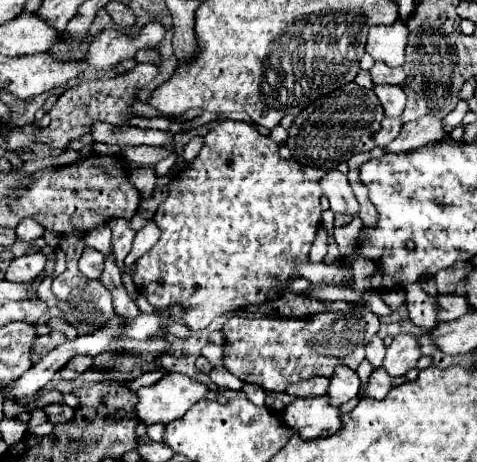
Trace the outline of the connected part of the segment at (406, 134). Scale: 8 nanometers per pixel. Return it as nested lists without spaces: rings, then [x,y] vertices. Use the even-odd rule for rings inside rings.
[[[424,115],[418,121],[404,123],[400,135],[392,143],[388,143],[384,147],[384,151],[386,153],[406,153],[406,151],[422,147],[422,145],[438,143],[444,137],[446,137],[446,133],[442,129],[442,119],[438,119],[434,115]]]

